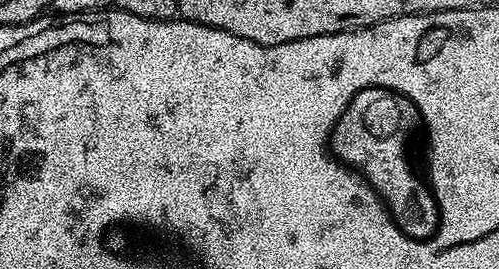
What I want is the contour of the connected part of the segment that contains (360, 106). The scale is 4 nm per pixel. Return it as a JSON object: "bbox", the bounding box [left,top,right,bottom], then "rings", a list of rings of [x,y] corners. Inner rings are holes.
{"bbox":[331,83,439,239],"rings":[[[367,83],[367,87],[351,91],[351,99],[343,103],[343,111],[335,115],[331,128],[331,154],[367,180],[386,203],[397,229],[410,239],[430,239],[439,230],[439,206],[430,186],[422,178],[419,180],[411,168],[411,138],[415,131],[428,131],[431,123],[427,123],[415,95],[407,95],[407,91],[391,87],[391,83]]]}

